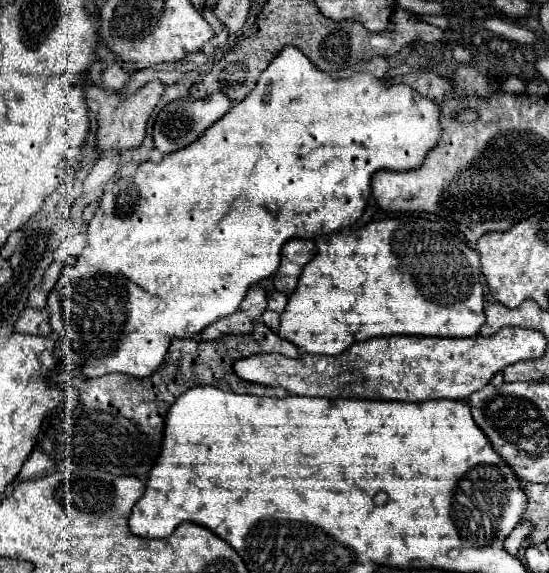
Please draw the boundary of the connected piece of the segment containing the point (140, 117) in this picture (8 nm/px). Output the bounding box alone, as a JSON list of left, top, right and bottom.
[85,81,163,157]

